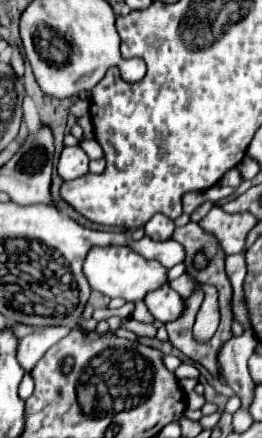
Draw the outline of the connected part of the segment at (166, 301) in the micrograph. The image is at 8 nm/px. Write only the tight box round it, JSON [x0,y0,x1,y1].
[146,284,186,324]

